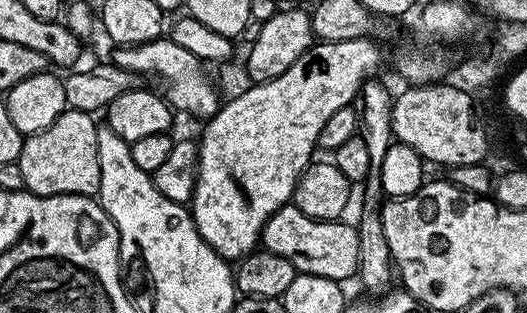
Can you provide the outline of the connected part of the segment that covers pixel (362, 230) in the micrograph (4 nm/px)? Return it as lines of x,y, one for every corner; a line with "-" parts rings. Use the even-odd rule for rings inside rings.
377,79
364,82
357,91
353,101
355,111
357,134
369,149
370,168
366,179
362,182
362,197
360,199
360,215
356,230
358,239
358,282
368,295
383,295
394,285
394,262
390,255
390,247
386,243
385,227
382,225
381,211
384,208
385,195
382,187
382,160
386,151
393,144
392,135
392,103
393,96
387,87
-
393,281
393,285
392,285

